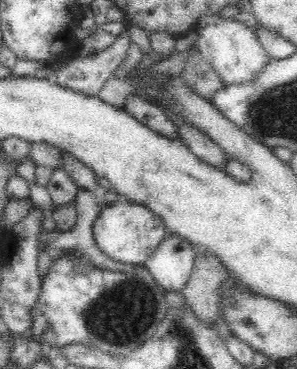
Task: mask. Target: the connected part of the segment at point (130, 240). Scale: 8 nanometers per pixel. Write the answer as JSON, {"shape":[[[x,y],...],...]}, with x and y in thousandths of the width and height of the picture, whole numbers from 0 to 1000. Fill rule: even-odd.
{"shape":[[[401,531],[374,556],[354,553],[316,599],[313,631],[337,680],[370,699],[424,715],[481,715],[525,678],[532,661],[566,640],[545,593],[498,564]]]}

